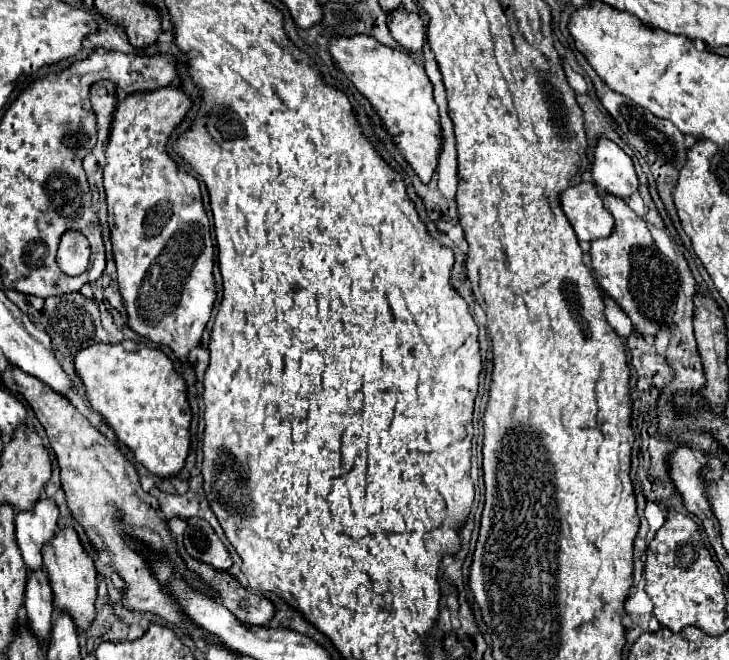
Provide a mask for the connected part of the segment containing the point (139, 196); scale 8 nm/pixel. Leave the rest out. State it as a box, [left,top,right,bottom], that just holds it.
[104,86,216,362]

